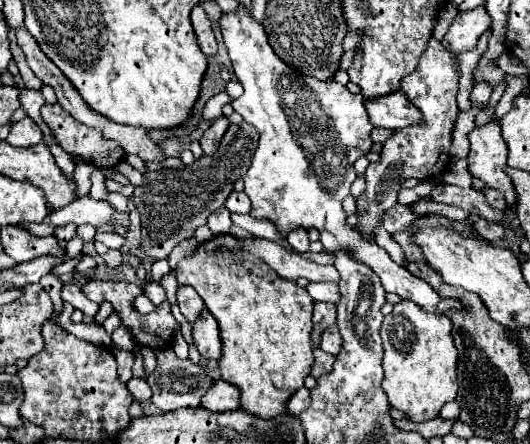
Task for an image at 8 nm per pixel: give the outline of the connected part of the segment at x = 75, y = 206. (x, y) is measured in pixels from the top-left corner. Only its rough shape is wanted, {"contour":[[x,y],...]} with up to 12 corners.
{"contour":[[91,196],[51,212],[43,222],[21,224],[33,236],[51,236],[69,222],[103,226],[129,218]]}

